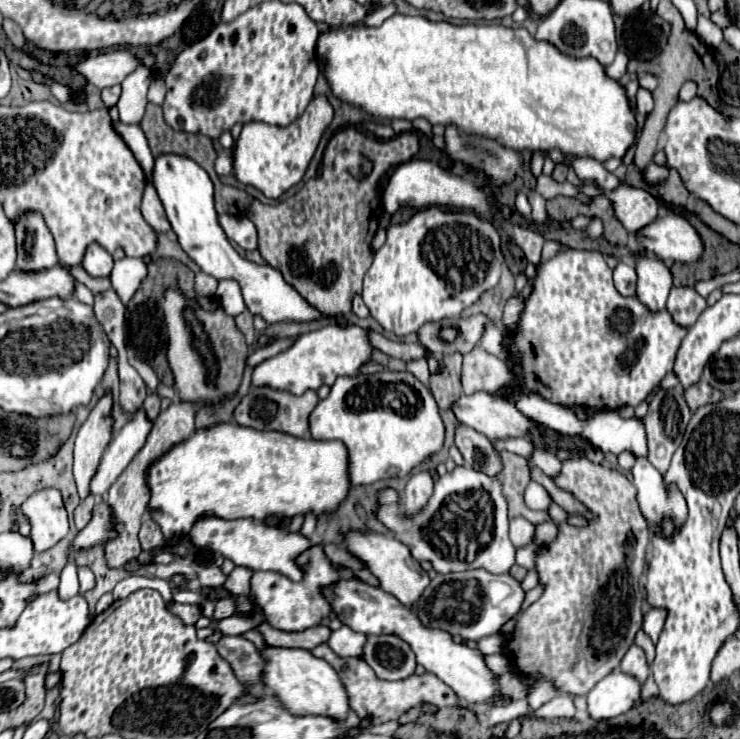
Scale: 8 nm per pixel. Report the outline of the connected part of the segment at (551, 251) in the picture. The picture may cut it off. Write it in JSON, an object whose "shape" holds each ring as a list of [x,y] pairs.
{"shape":[[[547,240],[545,241],[542,249],[542,259],[543,261],[550,260],[557,254],[557,252],[560,252],[561,250],[568,250],[569,247],[559,244],[559,242]]]}

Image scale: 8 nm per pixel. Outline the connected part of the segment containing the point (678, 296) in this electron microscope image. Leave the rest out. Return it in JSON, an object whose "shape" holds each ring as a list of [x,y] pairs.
{"shape":[[[673,286],[667,300],[667,312],[673,316],[673,322],[681,328],[689,328],[695,324],[703,308],[707,306],[705,298],[697,294],[691,286]]]}

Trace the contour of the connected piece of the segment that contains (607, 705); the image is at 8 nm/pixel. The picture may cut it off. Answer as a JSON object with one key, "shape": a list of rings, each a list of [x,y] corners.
{"shape":[[[621,670],[611,672],[611,676],[599,680],[599,684],[587,694],[591,718],[609,720],[621,716],[639,700],[639,690],[641,684],[635,676]]]}

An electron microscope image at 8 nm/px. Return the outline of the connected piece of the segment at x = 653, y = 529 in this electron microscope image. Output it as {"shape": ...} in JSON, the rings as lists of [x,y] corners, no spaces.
{"shape":[[[643,456],[637,458],[631,474],[637,488],[635,498],[651,536],[663,536],[663,520],[671,520],[673,532],[677,532],[687,520],[687,504],[677,486],[665,484],[663,474],[659,474]]]}

